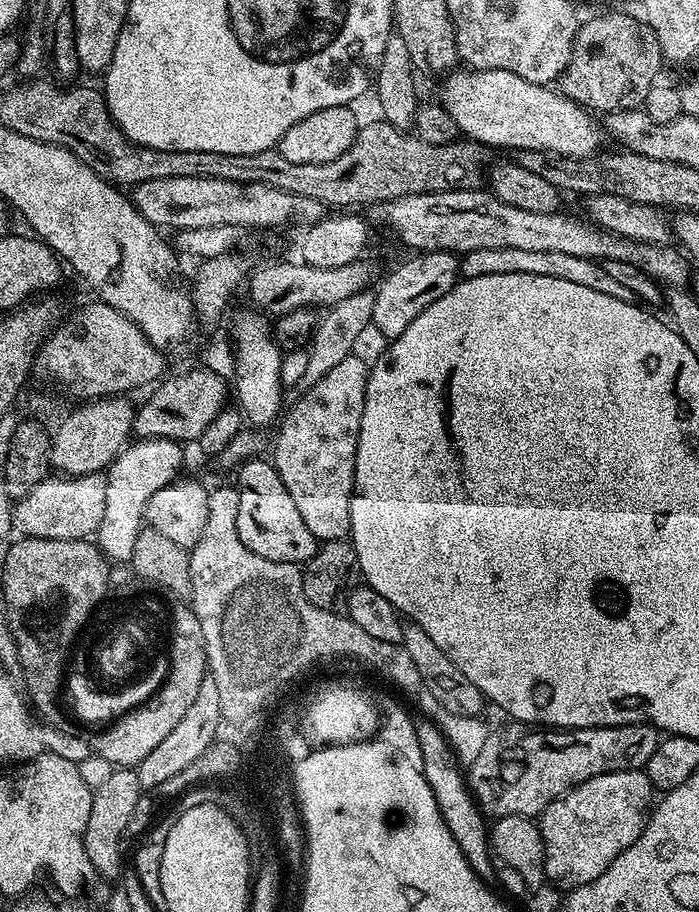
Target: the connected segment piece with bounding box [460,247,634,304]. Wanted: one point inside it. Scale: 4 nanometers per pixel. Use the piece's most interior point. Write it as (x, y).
(586, 272)

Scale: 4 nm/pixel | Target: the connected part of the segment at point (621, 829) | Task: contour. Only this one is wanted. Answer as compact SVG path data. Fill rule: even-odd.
M647 771L607 772L571 788L538 817L544 843L544 874L549 885L571 890L594 882L648 825L654 789Z

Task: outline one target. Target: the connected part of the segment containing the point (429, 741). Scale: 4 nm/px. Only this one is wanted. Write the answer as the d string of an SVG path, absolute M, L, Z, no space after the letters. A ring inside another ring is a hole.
M420 714L415 717L414 723L424 777L434 794L434 802L442 814L446 830L450 830L454 842L458 842L458 850L462 850L470 870L474 870L474 874L478 874L480 880L492 882L496 872L492 869L494 853L490 847L490 828L487 823L484 825L485 813L481 812L479 804L476 803L466 783L462 765L453 754L450 742L433 720Z

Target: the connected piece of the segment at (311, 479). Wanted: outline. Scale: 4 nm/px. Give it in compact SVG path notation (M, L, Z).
M347 356L344 361L338 362L338 366L334 366L334 370L330 370L330 374L326 374L326 378L322 378L322 382L310 386L310 390L306 390L306 394L291 405L292 409L283 413L278 424L280 433L276 436L276 453L271 453L270 459L276 465L290 498L294 498L294 506L298 506L298 514L302 514L302 522L306 522L310 534L314 534L320 542L343 540L352 530L350 502L369 371L369 366L361 359Z

